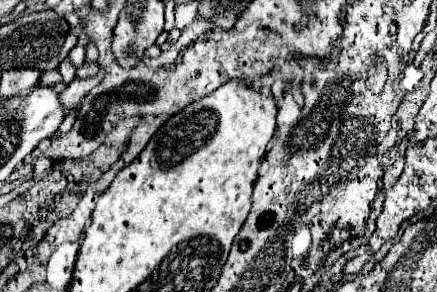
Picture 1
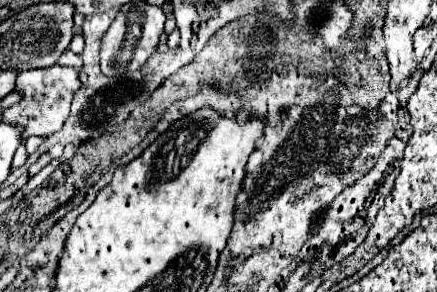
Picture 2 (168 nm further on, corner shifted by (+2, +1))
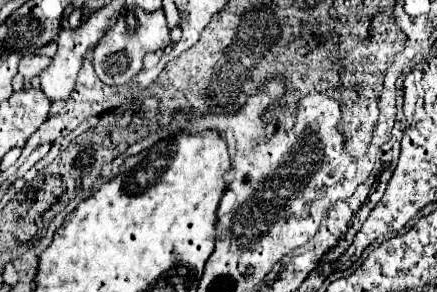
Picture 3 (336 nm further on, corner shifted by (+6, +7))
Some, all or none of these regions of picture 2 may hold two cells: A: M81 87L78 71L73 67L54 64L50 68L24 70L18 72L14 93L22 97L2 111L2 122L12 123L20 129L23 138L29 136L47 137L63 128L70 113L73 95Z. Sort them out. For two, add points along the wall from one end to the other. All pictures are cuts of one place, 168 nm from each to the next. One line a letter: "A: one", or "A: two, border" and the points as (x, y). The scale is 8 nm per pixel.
A: one

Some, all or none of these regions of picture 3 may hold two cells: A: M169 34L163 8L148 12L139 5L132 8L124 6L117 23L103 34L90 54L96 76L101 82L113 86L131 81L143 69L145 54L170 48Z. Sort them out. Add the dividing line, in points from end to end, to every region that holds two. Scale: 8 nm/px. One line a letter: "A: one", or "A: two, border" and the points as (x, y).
A: one

